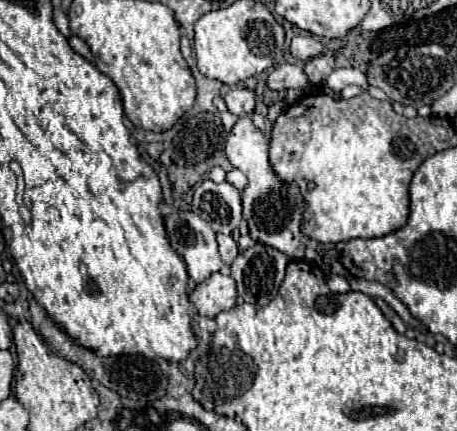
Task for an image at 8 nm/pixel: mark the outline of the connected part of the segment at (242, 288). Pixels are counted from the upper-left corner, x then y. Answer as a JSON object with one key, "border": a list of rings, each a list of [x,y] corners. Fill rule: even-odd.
{"border":[[[260,243],[240,251],[232,263],[238,297],[246,303],[268,305],[278,295],[286,265],[288,257],[284,253]]]}

